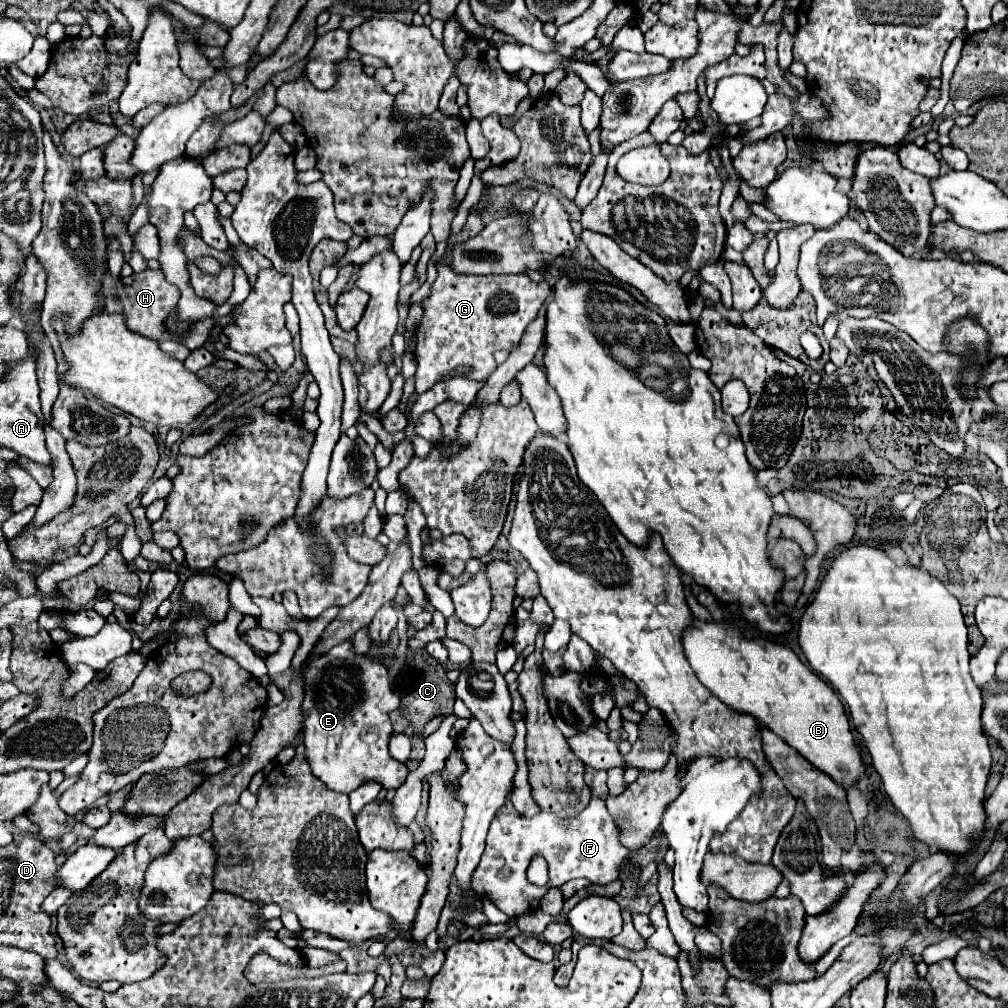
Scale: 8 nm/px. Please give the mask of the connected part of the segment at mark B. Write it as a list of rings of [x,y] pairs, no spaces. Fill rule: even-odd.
[[[696,618],[690,628],[686,628],[682,644],[698,680],[726,706],[760,720],[768,730],[778,734],[788,746],[802,754],[816,770],[830,776],[838,786],[848,790],[858,782],[858,778],[862,778],[866,766],[862,762],[860,750],[854,744],[850,722],[840,698],[820,676],[808,670],[808,666],[804,666],[790,648],[764,638],[746,638],[742,630],[728,622],[700,622]]]

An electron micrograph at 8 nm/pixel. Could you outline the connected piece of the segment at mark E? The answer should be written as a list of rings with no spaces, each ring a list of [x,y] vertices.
[[[340,644],[332,648],[326,656],[312,660],[310,666],[304,668],[306,674],[306,696],[302,704],[304,712],[304,744],[306,744],[306,760],[318,780],[326,784],[326,788],[342,794],[350,794],[358,786],[368,780],[378,782],[386,790],[396,790],[404,784],[408,776],[408,766],[404,762],[394,760],[388,754],[388,742],[392,736],[392,724],[388,714],[398,708],[398,696],[390,692],[390,684],[386,680],[386,668],[382,664],[372,662],[368,658],[356,658],[350,644]]]

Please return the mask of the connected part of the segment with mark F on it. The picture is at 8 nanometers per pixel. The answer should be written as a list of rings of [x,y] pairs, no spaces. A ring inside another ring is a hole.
[[[592,796],[590,804],[572,818],[558,818],[552,812],[540,812],[532,818],[520,814],[496,814],[488,838],[482,862],[474,872],[472,898],[464,898],[460,908],[472,908],[478,900],[488,898],[510,918],[518,918],[538,908],[540,900],[550,888],[560,888],[568,880],[588,878],[592,884],[610,884],[618,880],[622,860],[628,858],[626,848],[618,840],[618,828],[614,818],[606,810],[606,802]],[[542,856],[548,862],[548,884],[534,886],[526,878],[530,862]]]

